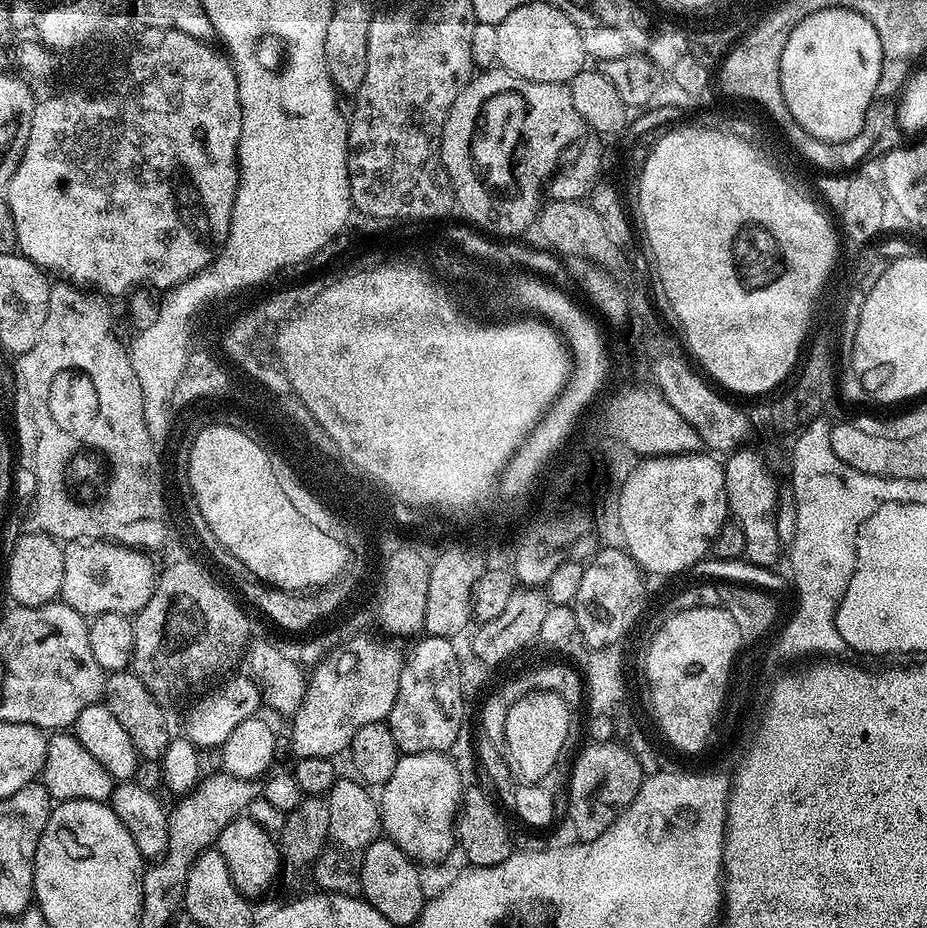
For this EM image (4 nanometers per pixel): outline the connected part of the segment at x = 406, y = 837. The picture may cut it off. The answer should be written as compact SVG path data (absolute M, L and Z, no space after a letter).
M423 752L422 754L401 755L394 766L394 774L379 789L380 823L387 839L393 840L401 850L417 862L432 864L435 860L444 860L458 844L458 813L466 784L460 781L460 772L451 760L451 755L442 752Z

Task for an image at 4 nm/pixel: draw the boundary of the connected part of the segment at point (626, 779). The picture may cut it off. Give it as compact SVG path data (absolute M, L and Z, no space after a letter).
M620 742L586 743L570 764L570 779L566 784L568 816L572 819L575 839L587 842L598 838L628 809L638 794L646 773L631 749Z

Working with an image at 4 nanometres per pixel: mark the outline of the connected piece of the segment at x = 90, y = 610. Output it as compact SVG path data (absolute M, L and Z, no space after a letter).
M73 540L63 545L64 569L62 570L62 590L59 599L78 610L85 618L101 616L102 614L122 614L129 618L135 617L137 612L150 602L156 589L158 568L152 565L147 551L129 546L124 543L107 540Z

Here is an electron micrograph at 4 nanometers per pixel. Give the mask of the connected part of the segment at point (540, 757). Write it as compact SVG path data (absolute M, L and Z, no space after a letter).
M535 691L514 702L506 717L505 749L515 775L523 783L532 784L562 760L560 751L568 740L572 728L569 701L552 691Z

